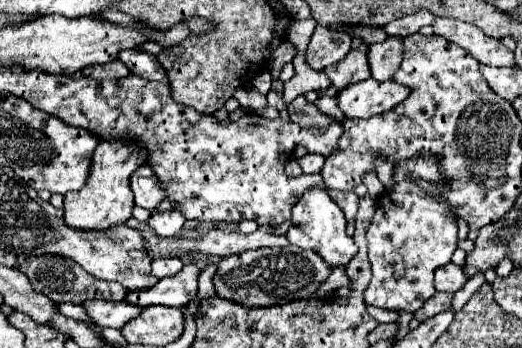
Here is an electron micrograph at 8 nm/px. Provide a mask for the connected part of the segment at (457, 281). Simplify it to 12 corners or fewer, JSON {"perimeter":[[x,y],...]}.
{"perimeter":[[454,263],[436,269],[436,291],[456,293],[466,275]]}

